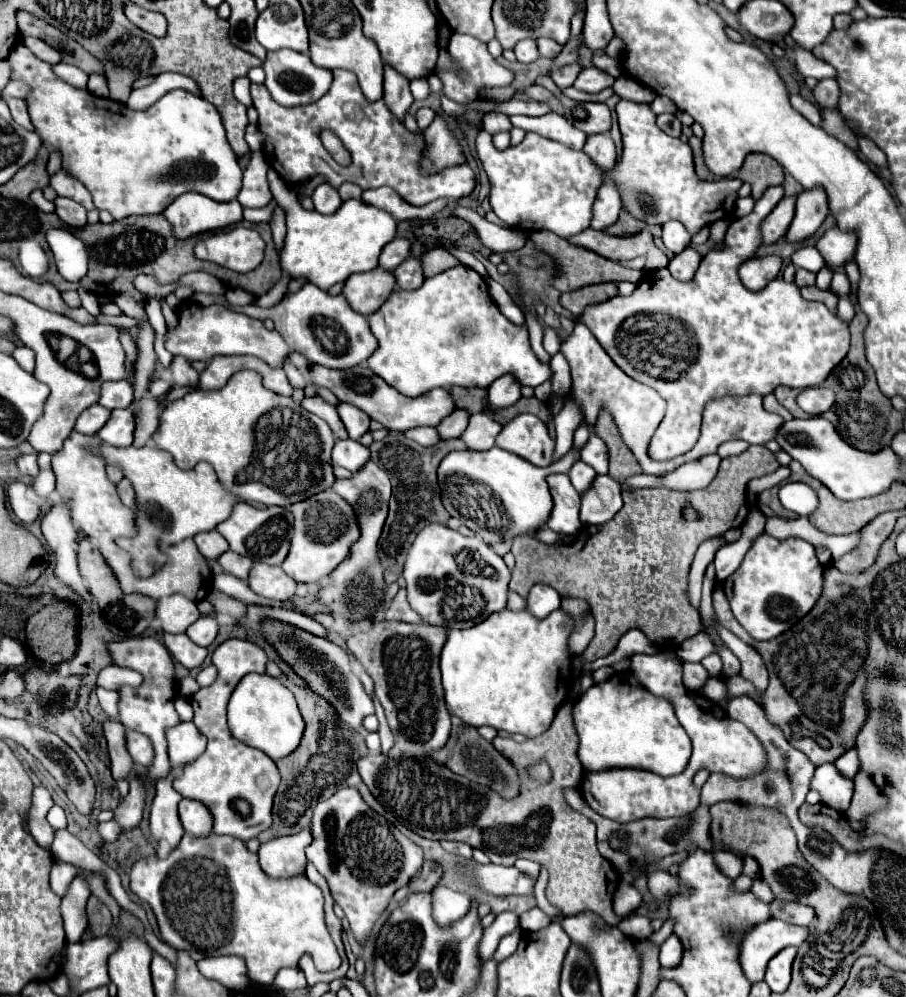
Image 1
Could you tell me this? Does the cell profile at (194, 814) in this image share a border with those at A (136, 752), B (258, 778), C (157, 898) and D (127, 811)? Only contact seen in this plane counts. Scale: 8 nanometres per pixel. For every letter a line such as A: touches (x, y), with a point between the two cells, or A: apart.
A: apart
B: touches (205, 807)
C: touches (197, 836)
D: apart

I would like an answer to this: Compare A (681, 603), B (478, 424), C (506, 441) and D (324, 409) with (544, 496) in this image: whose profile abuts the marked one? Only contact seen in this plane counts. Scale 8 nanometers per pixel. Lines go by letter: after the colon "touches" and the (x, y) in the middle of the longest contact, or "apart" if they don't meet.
A: touches (520, 535)
B: touches (480, 450)
C: touches (522, 457)
D: apart

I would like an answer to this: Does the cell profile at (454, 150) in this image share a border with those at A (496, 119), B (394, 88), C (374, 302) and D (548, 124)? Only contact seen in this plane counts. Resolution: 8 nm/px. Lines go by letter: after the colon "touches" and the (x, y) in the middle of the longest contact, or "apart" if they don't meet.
A: apart
B: apart
C: apart
D: apart

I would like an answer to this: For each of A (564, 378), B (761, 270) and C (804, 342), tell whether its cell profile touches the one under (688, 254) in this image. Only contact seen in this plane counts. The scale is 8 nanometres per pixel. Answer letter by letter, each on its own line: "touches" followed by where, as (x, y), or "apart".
A: apart
B: apart
C: touches (683, 280)

